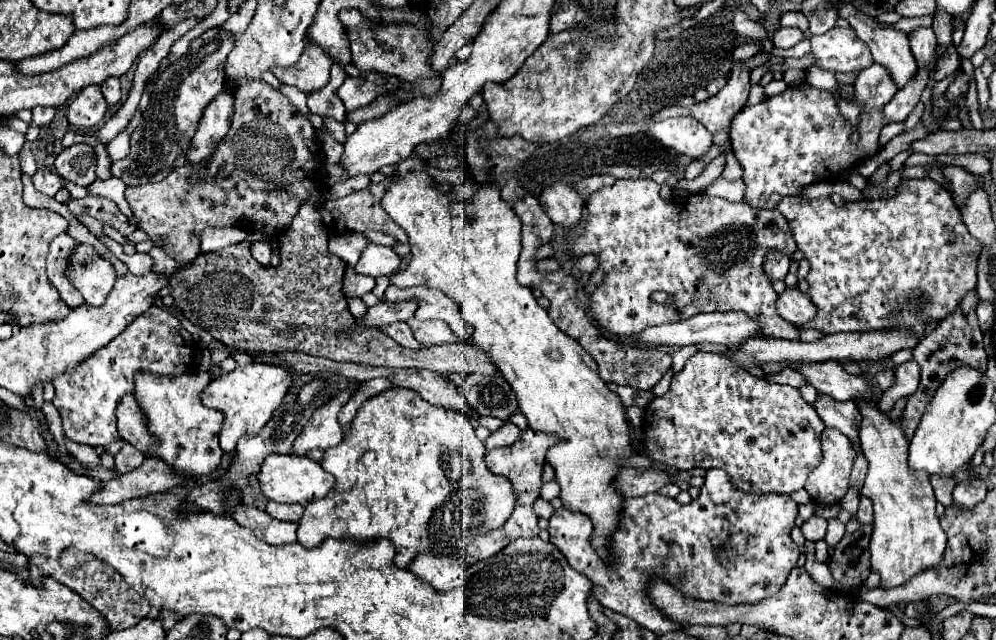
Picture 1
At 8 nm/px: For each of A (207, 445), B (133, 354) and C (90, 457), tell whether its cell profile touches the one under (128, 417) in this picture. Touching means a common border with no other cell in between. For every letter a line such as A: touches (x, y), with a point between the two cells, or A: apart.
A: touches (145, 422)
B: touches (115, 414)
C: apart

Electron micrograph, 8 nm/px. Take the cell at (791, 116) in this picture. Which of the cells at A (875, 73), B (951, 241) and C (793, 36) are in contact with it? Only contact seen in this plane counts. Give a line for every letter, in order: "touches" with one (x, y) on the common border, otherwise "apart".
A: touches (871, 107)
B: touches (787, 197)
C: apart

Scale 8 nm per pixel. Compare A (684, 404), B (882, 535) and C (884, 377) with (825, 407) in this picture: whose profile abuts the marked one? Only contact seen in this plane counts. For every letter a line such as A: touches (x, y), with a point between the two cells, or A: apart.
A: touches (819, 416)
B: touches (860, 419)
C: apart

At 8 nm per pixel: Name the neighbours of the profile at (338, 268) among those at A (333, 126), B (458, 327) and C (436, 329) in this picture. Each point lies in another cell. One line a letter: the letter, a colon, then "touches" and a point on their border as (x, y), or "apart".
A: apart
B: touches (465, 342)
C: touches (441, 344)

